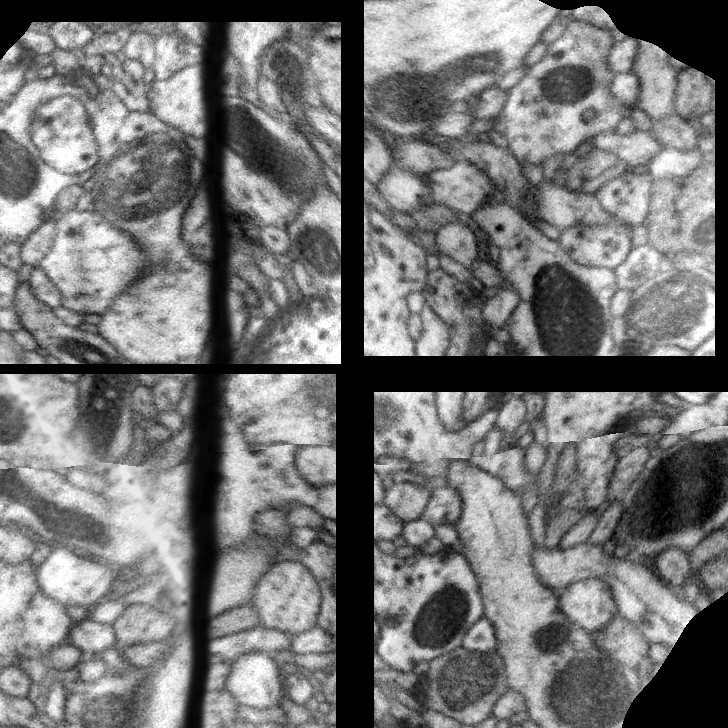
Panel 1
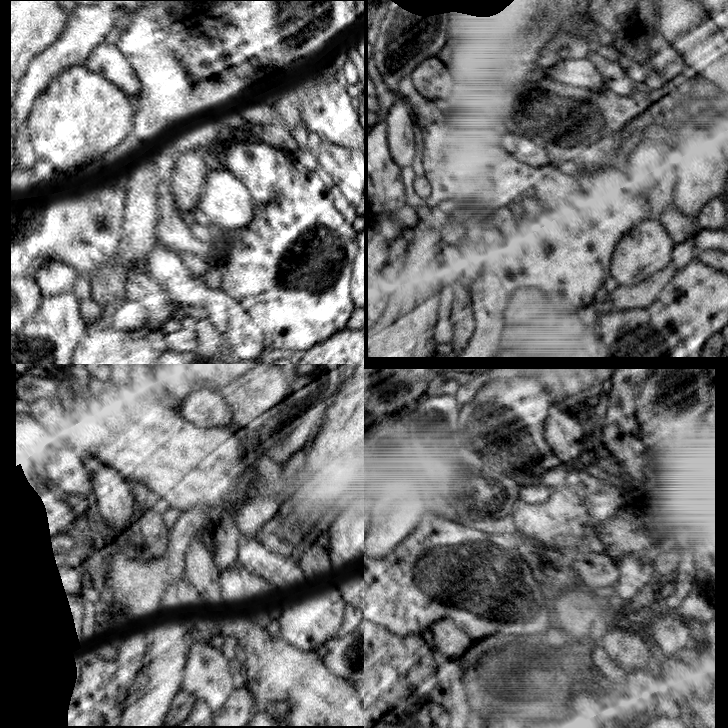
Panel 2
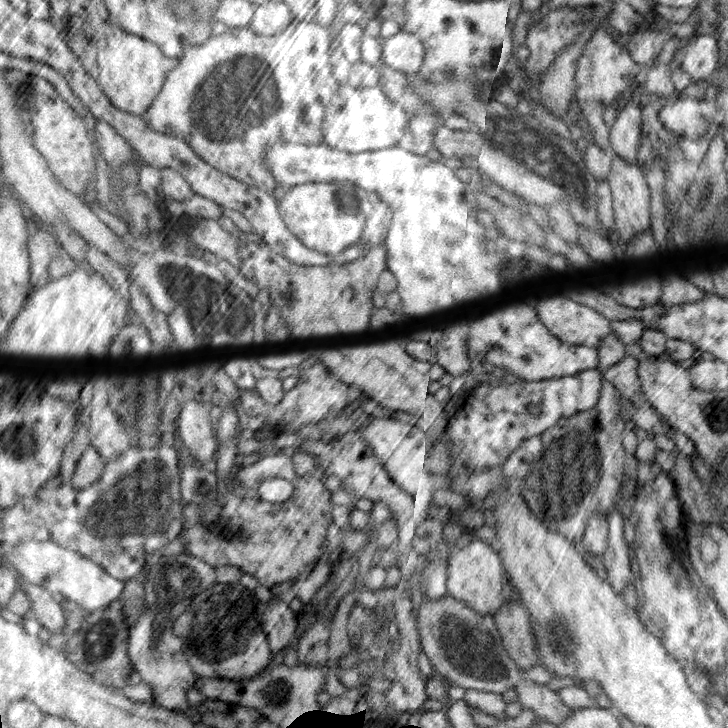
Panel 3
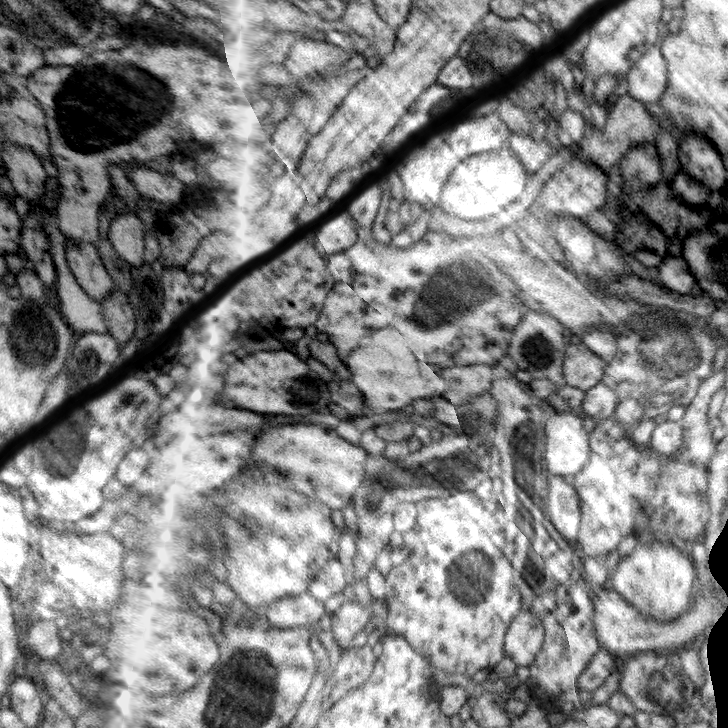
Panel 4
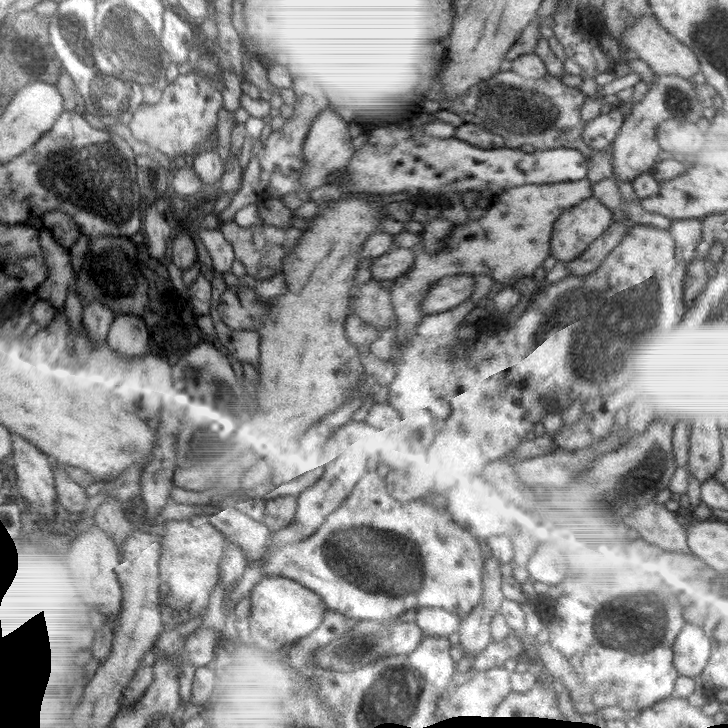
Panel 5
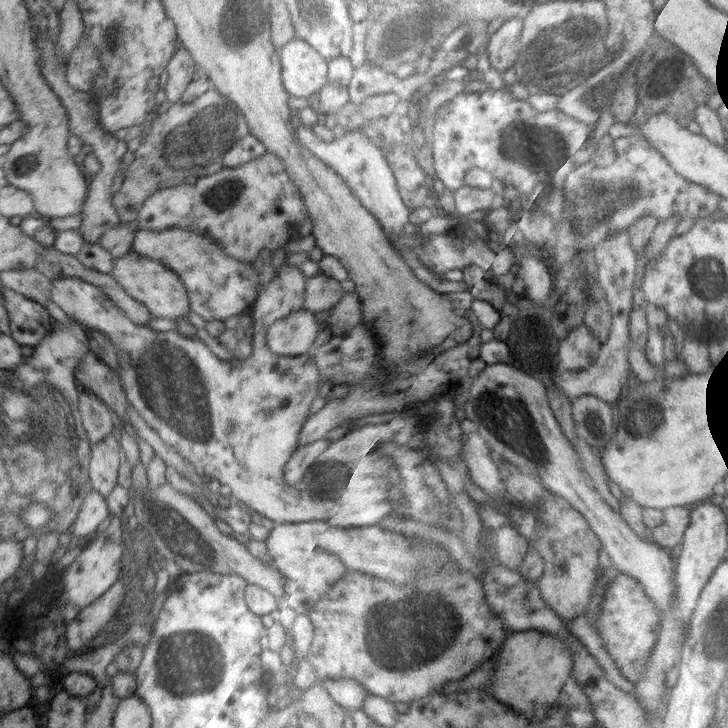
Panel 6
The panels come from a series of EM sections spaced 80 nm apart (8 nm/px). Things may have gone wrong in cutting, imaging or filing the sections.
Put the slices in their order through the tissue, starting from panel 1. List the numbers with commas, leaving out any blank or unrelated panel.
1, 4, 6, 3, 5, 2

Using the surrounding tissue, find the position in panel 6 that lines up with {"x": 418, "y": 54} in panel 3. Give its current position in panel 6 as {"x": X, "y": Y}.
{"x": 245, "y": 593}

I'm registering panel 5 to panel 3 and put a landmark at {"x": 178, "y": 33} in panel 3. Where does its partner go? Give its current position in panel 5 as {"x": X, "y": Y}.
{"x": 342, "y": 631}

